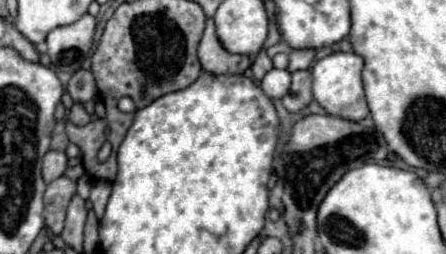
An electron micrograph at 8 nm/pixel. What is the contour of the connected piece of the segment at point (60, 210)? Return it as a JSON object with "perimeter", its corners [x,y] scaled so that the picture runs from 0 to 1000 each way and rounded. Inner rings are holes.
{"perimeter":[[[132,697],[123,705],[123,720],[105,728],[101,752],[101,878],[105,894],[132,925],[141,909],[141,878],[146,878],[146,846],[150,846],[150,815],[155,791],[164,783],[164,768],[173,760],[173,713],[155,705],[155,697]]]}

